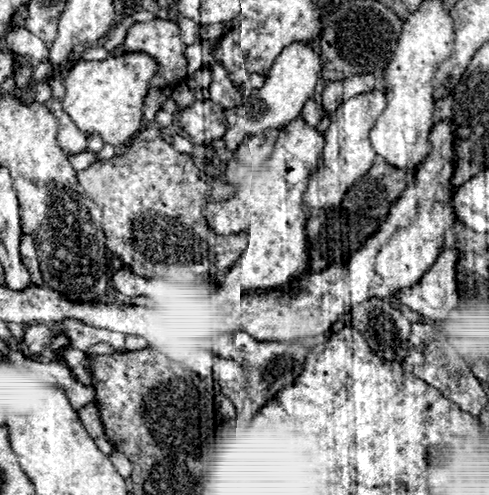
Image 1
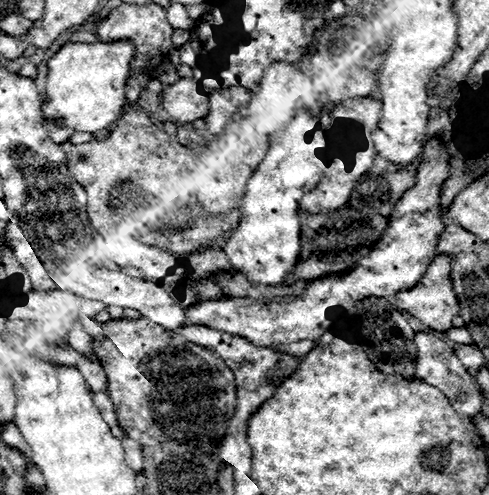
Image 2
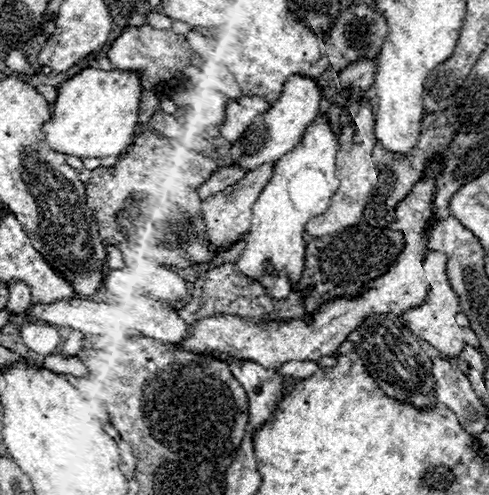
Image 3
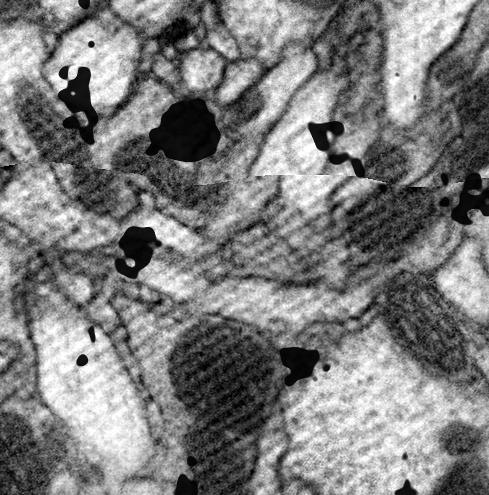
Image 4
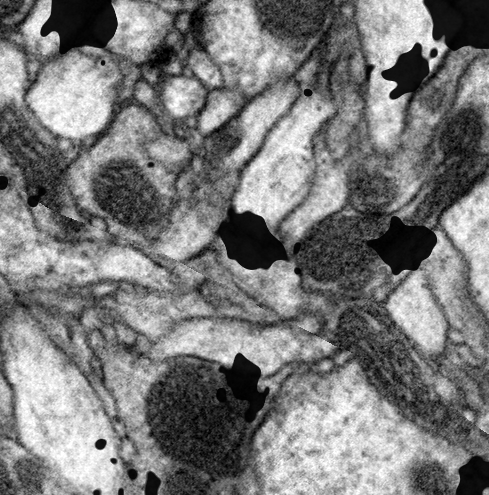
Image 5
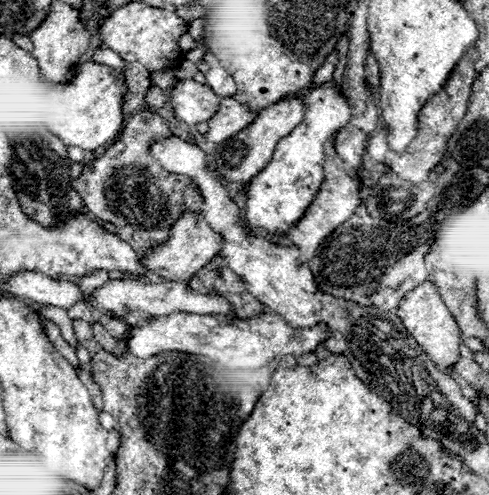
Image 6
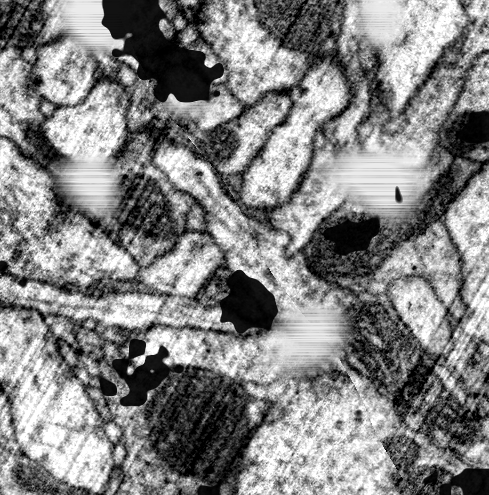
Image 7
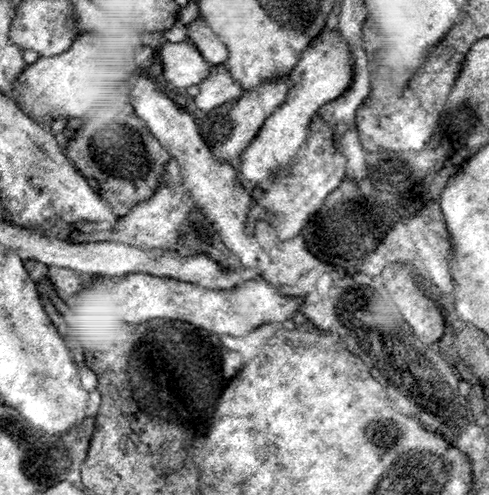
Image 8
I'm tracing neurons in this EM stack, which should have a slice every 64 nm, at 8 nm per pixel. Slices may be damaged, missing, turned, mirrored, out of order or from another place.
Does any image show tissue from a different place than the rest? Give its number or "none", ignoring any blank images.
none

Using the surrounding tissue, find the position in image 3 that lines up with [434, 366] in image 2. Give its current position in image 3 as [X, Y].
[443, 385]

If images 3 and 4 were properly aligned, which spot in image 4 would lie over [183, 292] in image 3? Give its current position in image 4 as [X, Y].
[212, 253]

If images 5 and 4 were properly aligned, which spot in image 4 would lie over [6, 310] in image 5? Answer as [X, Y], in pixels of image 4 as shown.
[30, 270]

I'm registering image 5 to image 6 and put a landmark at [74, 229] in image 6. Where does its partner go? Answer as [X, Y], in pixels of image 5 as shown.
[86, 236]

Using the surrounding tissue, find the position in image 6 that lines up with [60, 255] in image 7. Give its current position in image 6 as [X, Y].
[52, 241]

